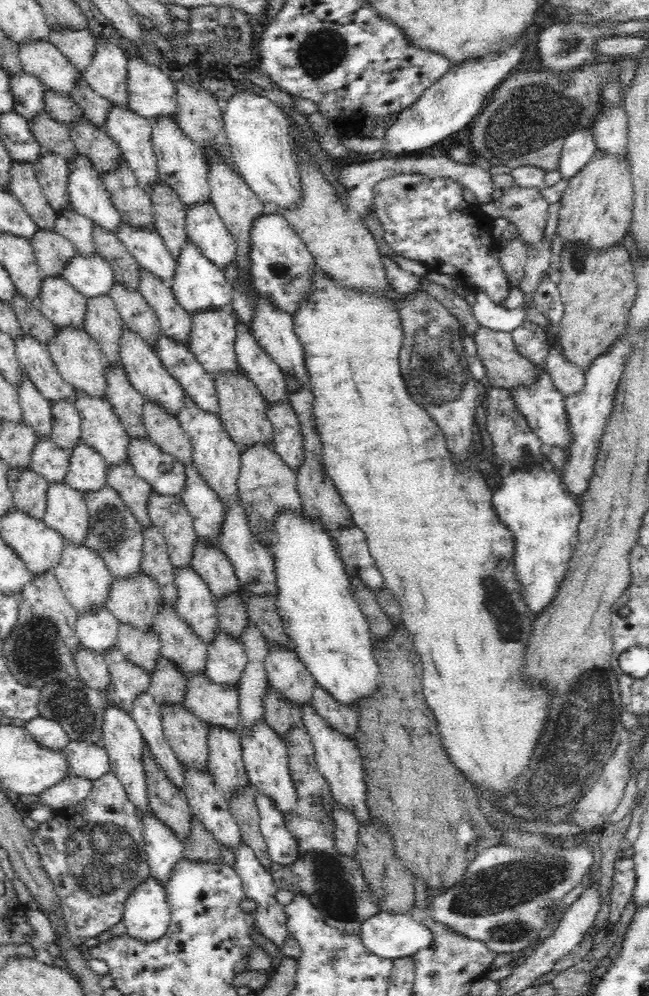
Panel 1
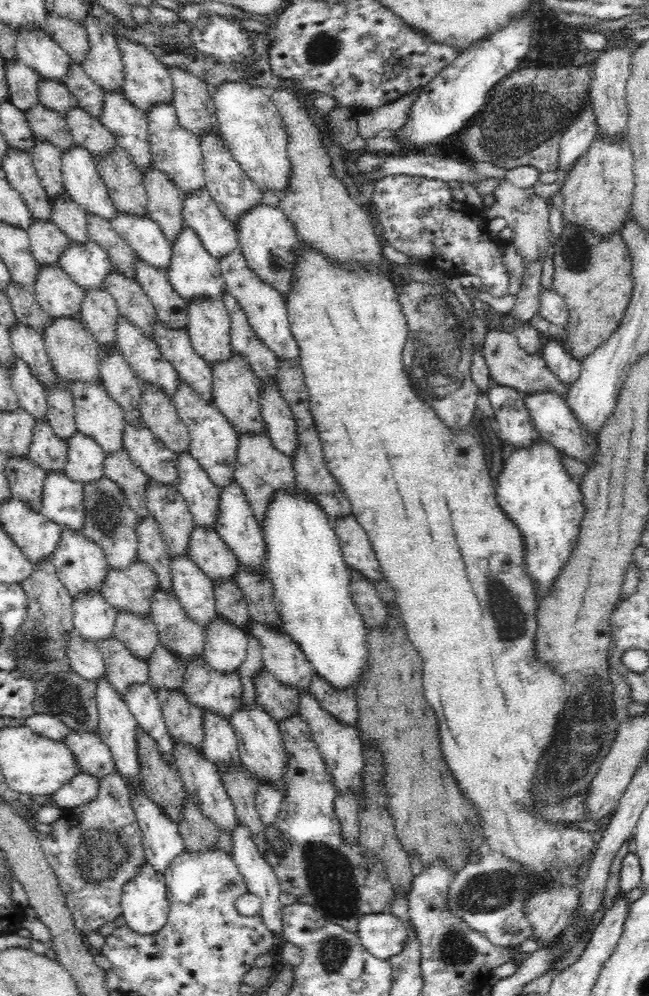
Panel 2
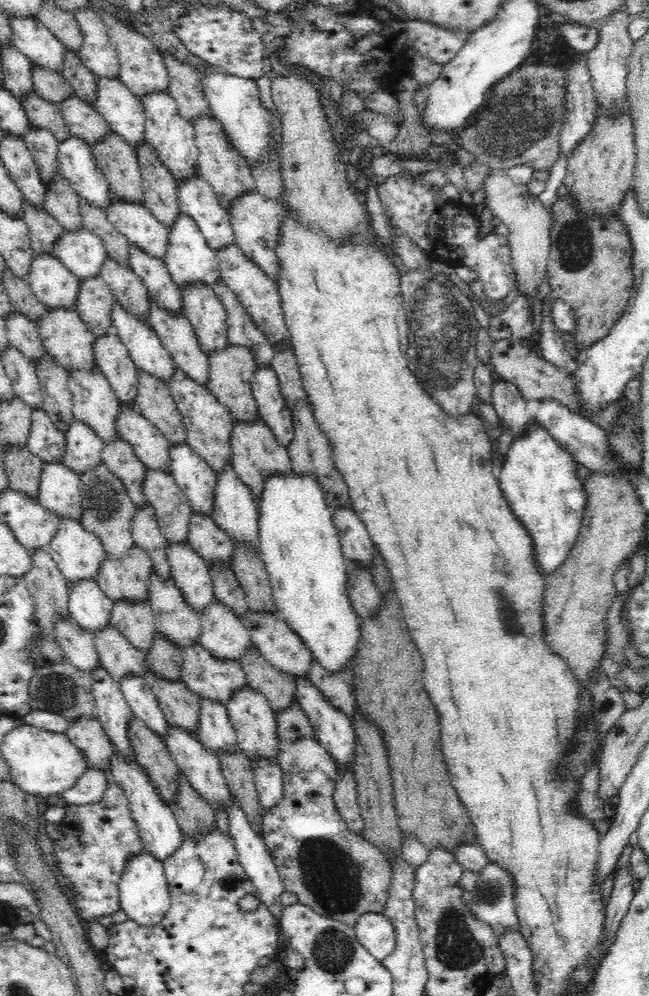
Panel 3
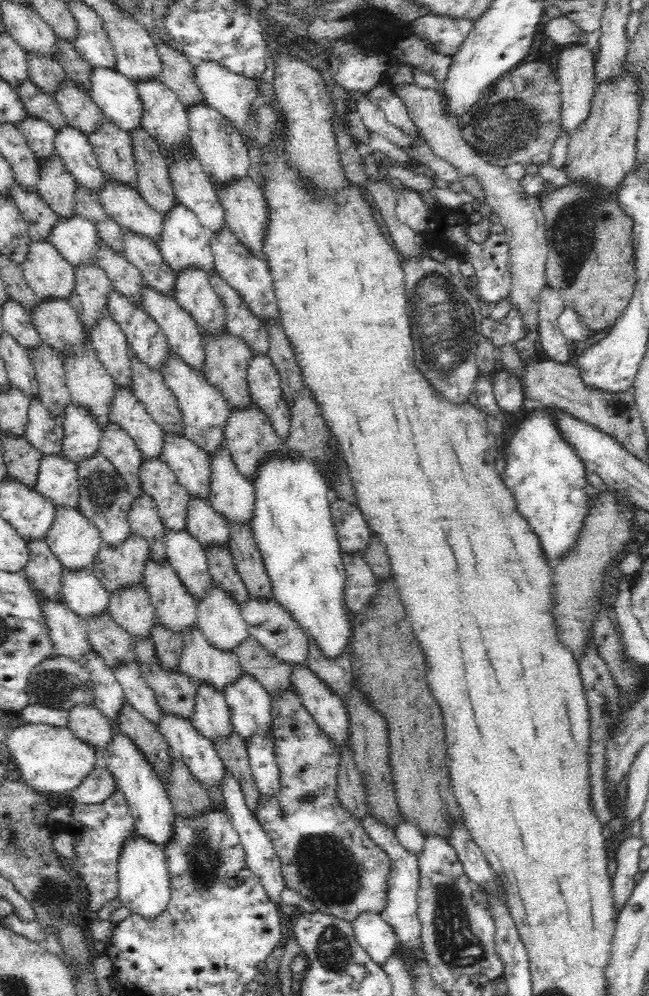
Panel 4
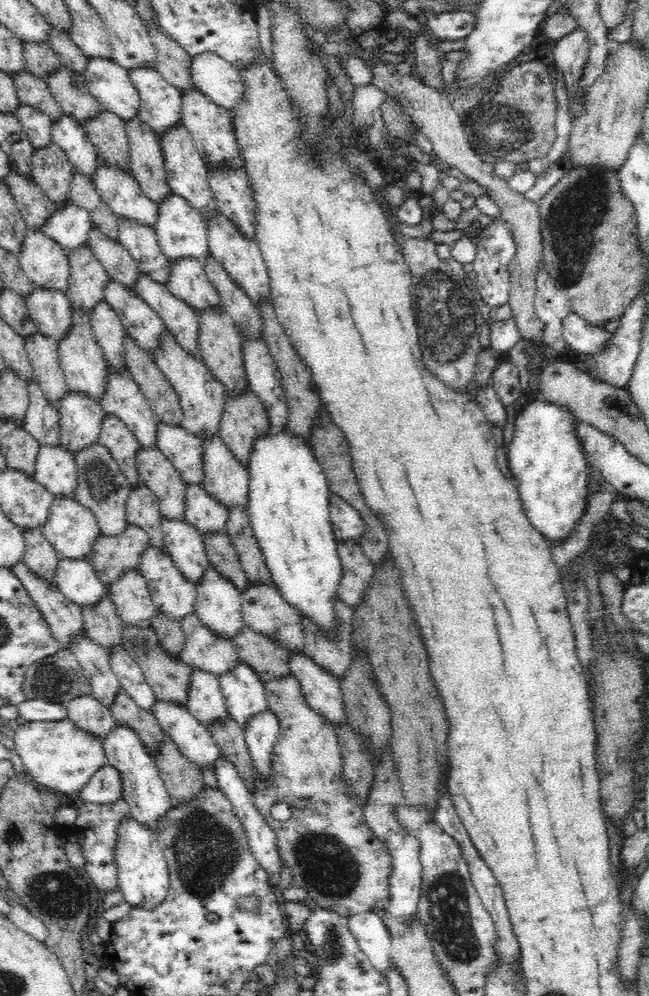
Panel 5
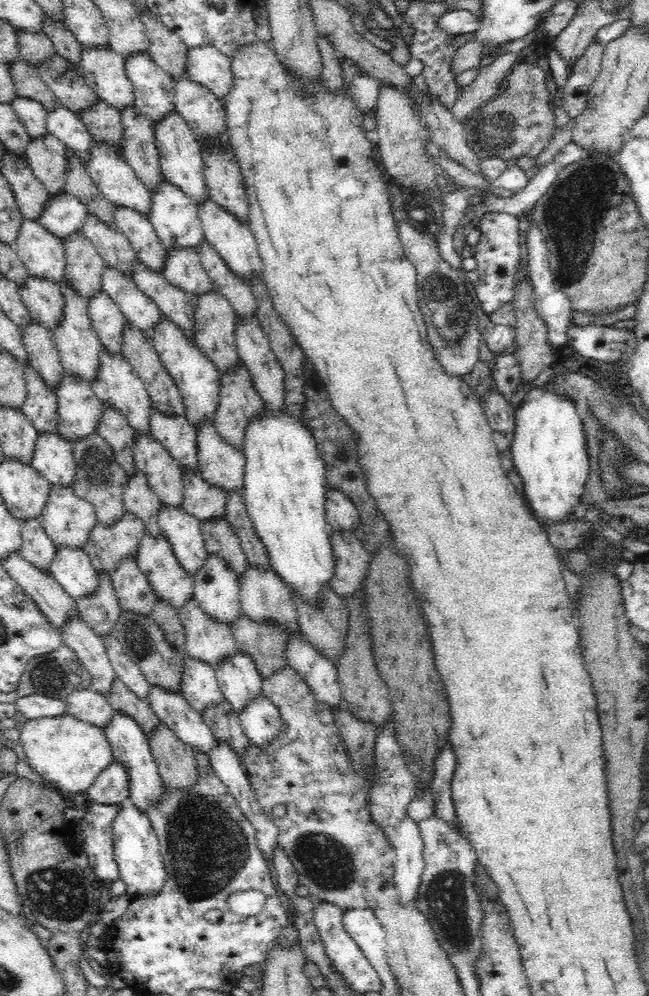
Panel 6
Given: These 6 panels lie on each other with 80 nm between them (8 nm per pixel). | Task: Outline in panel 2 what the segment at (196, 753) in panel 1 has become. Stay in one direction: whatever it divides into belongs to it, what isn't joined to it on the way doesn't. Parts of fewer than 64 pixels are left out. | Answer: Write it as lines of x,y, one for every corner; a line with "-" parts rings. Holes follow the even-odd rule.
156,689
155,691
172,742
182,741
201,751
204,738
203,714
205,712
188,701
188,697
180,689

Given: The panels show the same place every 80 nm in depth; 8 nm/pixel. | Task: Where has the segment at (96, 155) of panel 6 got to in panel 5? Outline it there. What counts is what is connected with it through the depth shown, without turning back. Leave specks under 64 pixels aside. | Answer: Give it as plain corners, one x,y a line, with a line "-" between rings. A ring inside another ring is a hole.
99,161
91,182
100,199
112,209
116,218
124,217
150,229
156,224
158,205
140,189
131,172

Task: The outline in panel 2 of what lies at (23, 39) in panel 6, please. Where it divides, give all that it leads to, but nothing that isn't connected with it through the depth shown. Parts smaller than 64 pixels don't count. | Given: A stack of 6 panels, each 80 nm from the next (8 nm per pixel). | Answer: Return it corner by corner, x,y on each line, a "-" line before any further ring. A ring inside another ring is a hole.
42,77
38,84
38,99
41,104
49,110
54,110
62,118
66,118
70,108
76,108
79,105
78,100
73,97
72,92
63,82
55,82

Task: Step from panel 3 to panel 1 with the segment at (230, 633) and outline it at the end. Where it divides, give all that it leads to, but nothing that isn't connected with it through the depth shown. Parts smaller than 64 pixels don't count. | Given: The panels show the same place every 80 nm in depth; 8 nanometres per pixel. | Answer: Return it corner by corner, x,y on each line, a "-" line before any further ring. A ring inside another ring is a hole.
220,630
207,644
206,675
218,685
239,685
239,678
247,664
243,642

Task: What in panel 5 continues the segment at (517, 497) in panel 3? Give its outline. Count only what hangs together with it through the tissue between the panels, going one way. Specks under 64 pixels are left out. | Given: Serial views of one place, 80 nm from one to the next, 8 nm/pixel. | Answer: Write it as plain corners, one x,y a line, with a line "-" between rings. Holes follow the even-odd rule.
536,397
516,414
513,438
507,446
507,465
515,477
522,509
551,546
570,536
587,507
588,461
574,429
577,421
568,408

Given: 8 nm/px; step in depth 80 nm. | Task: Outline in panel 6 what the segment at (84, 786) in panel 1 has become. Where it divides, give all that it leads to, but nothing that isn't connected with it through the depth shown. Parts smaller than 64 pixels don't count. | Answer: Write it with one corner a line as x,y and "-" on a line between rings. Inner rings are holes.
112,761
96,776
86,793
92,803
120,806
129,800
128,782
128,769
122,763

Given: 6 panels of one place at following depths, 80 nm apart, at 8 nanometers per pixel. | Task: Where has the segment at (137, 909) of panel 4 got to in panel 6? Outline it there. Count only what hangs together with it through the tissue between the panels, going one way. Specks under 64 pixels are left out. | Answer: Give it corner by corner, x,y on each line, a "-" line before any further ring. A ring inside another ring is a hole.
125,801
111,822
115,846
115,857
120,867
120,879
127,886
126,894
130,900
136,895
157,895
166,878
166,871
162,853
160,852
160,839
151,826
149,817
138,811
134,804

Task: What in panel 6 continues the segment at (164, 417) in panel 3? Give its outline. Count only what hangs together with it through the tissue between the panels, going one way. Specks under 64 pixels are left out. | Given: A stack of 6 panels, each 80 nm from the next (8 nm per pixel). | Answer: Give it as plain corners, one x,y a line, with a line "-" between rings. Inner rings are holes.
126,324
122,333
122,344
120,352
128,363
132,365
133,371
142,379
144,387
151,396
151,402
156,409
170,413
170,415
184,415
186,407
184,407
184,399
182,393
178,389
178,385
174,383
172,375
164,369
164,365
160,362
160,355
154,350
153,344
150,341
150,336
144,335
142,330
134,327
132,324

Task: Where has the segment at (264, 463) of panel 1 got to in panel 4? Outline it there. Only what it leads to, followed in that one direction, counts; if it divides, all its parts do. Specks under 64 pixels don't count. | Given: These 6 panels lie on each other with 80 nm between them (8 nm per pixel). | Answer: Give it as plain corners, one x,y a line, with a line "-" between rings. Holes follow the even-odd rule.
258,405
247,407
232,407
231,413
227,416
223,432
223,445
230,451
232,460
240,474
255,481
257,466
272,453
283,453
284,440
280,438
268,420
266,413

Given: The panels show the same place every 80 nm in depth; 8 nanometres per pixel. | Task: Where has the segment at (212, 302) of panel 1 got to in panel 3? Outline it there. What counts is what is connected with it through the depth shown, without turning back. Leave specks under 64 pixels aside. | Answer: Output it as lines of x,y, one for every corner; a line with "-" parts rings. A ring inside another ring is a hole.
182,212
178,213
174,224
169,228
167,239
167,249
161,259
172,275
174,283
181,289
188,284
200,281
213,288
213,284
219,278
219,262
216,251
208,246
206,237
200,232
200,227
192,219
192,216

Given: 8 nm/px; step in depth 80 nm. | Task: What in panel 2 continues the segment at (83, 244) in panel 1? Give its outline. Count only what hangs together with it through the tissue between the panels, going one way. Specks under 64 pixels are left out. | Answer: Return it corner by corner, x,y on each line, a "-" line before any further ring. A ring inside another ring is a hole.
67,191
51,200
51,204
50,220
56,223
69,239
78,243
85,243
90,239
87,231
87,213
76,205

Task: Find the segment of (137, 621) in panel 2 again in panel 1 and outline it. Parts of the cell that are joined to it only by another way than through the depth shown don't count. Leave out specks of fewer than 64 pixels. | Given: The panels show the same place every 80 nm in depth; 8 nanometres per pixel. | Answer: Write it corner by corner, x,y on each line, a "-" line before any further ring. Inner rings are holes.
122,623
116,645
130,664
142,667
148,674
154,670
161,655
160,637
153,628
144,632

